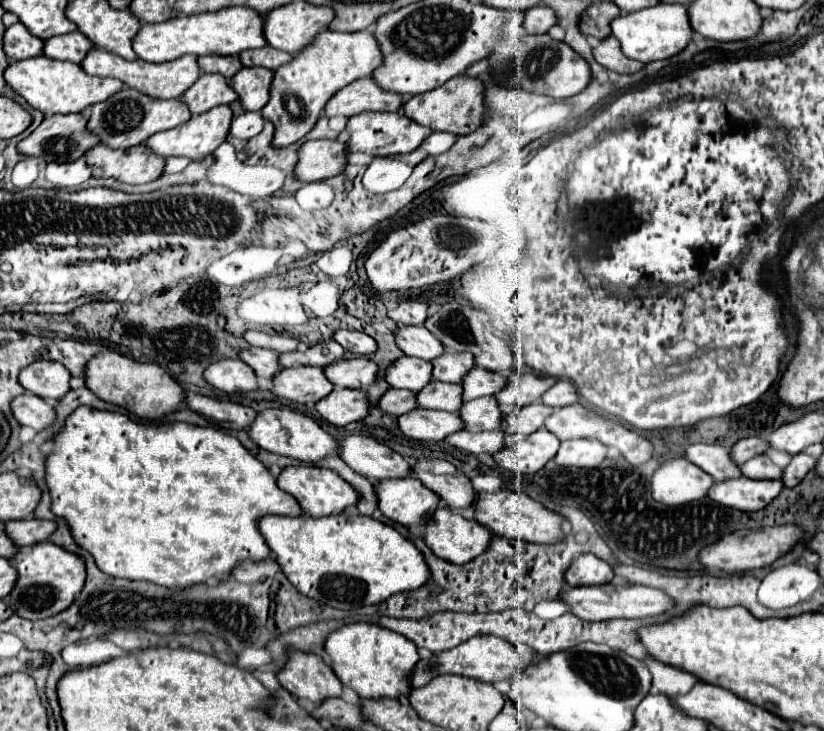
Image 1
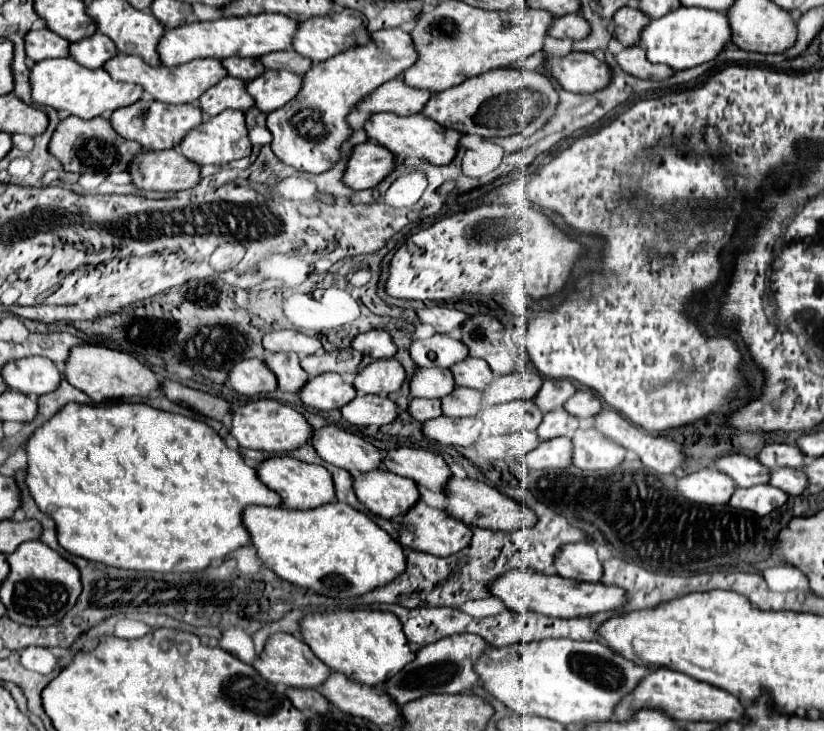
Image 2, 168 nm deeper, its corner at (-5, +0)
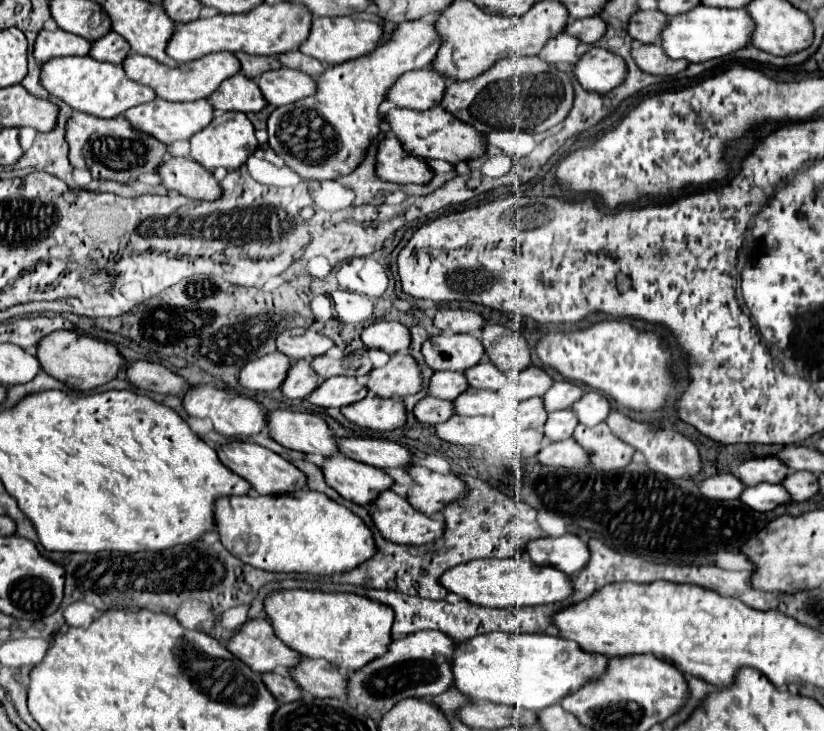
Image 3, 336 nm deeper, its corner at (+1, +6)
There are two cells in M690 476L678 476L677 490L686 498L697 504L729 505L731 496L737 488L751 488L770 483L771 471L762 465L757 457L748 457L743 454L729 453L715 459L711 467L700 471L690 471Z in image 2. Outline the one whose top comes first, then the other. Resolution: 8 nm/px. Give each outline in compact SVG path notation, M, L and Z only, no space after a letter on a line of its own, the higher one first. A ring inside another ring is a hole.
M729 453L715 459L712 467L728 474L737 488L751 488L770 483L771 471L762 465L757 457Z
M703 468L700 471L690 471L690 476L678 476L677 490L686 498L697 504L729 505L731 496L737 486L734 480L715 468Z

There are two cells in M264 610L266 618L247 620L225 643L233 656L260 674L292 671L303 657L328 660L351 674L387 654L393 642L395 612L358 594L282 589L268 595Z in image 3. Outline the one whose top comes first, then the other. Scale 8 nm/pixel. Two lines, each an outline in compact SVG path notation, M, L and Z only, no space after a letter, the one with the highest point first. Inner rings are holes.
M282 589L268 595L264 610L281 642L303 657L328 660L348 674L387 654L393 642L395 612L358 594Z
M267 618L247 620L225 645L233 656L260 674L292 671L303 658L290 645L277 638Z

